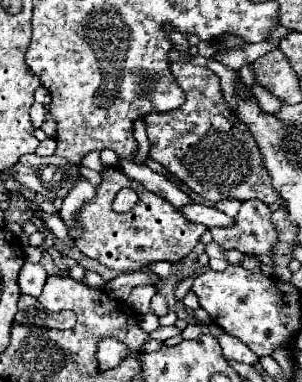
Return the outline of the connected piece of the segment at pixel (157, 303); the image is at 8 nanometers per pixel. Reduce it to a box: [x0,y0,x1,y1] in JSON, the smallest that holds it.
[150,292,170,316]

